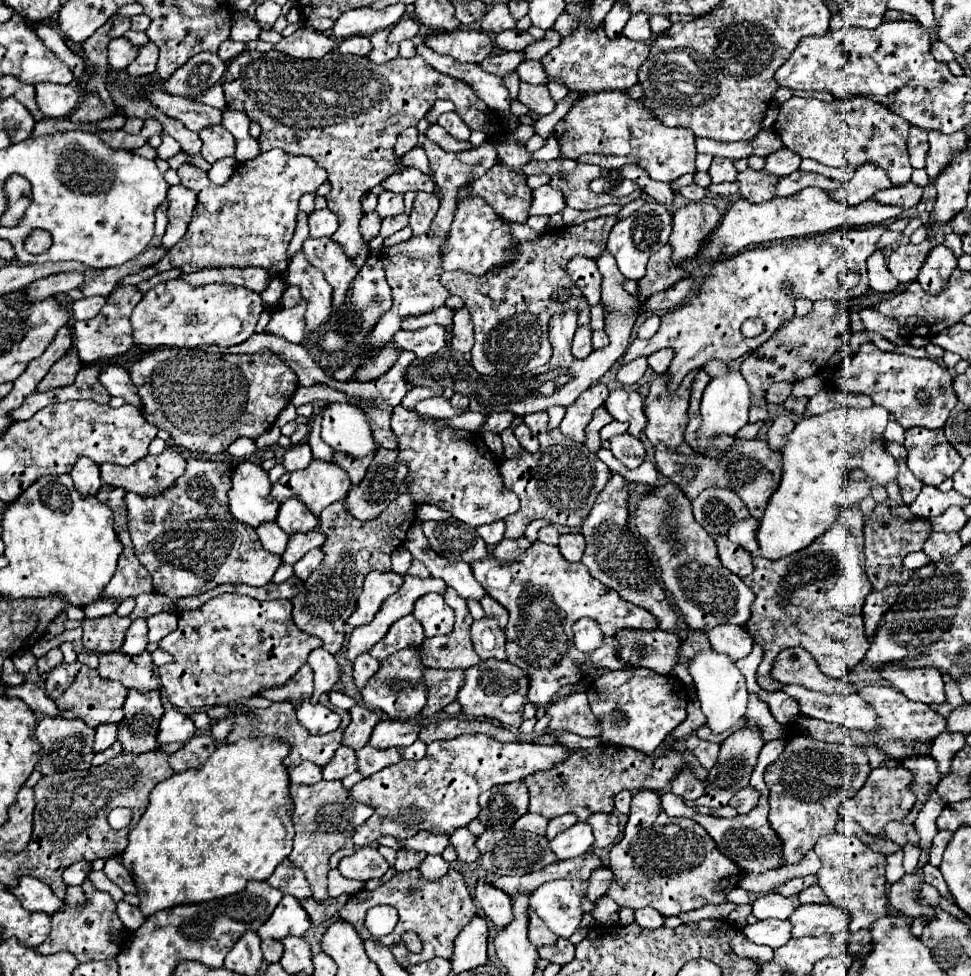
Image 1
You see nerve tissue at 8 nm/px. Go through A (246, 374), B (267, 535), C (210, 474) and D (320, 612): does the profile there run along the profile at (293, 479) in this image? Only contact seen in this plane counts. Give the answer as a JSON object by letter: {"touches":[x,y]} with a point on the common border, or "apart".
{"A":"apart","B":"apart","C":"apart","D":{"touches":[329,505]}}

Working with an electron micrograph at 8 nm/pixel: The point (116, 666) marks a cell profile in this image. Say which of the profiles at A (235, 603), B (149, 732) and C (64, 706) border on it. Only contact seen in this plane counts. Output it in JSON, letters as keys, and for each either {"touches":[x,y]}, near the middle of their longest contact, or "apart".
{"A":{"touches":[158,680]},"B":{"touches":[144,691]},"C":{"touches":[111,680]}}

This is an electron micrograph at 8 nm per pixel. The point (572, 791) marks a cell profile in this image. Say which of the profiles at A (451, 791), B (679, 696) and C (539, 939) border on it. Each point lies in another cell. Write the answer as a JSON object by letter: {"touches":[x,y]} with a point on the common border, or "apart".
{"A":{"touches":[548,769]},"B":{"touches":[626,746]},"C":"apart"}

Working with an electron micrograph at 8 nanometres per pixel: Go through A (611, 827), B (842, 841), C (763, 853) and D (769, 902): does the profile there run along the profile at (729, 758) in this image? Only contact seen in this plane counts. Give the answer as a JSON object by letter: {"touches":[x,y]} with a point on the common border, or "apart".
{"A":"apart","B":"apart","C":{"touches":[756,763]},"D":"apart"}

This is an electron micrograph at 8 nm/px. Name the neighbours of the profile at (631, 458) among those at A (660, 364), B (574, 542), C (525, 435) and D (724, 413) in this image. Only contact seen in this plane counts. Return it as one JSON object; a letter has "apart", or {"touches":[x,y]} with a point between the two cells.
{"A":"apart","B":"apart","C":"apart","D":"apart"}

